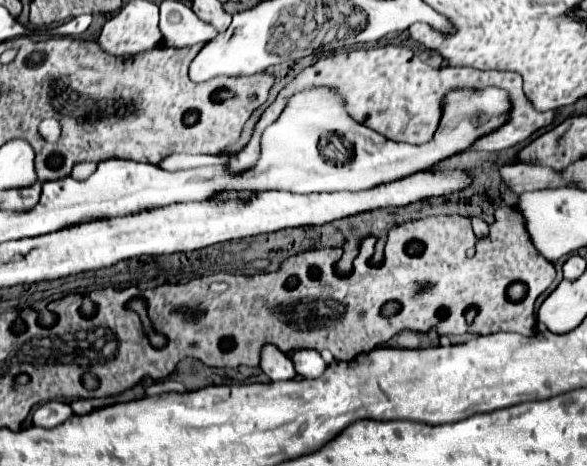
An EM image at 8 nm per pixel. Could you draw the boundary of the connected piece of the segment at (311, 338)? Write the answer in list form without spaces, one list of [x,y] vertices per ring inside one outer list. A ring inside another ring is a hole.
[[[499,206],[495,210],[495,224],[489,226],[489,234],[477,238],[471,228],[471,220],[465,216],[431,216],[423,220],[411,220],[389,230],[385,258],[379,266],[371,266],[369,258],[373,256],[377,238],[369,236],[363,240],[359,256],[353,262],[353,272],[347,274],[347,280],[341,280],[341,274],[333,278],[307,278],[305,268],[309,264],[307,252],[287,258],[281,268],[273,274],[263,274],[255,278],[231,276],[231,274],[213,274],[211,280],[227,284],[223,294],[223,334],[233,340],[247,340],[253,348],[263,350],[263,344],[275,344],[281,352],[291,352],[299,348],[313,348],[317,352],[329,348],[337,360],[351,360],[357,354],[371,352],[383,346],[389,338],[401,330],[423,330],[429,332],[437,326],[439,336],[445,334],[495,334],[495,332],[517,332],[523,336],[535,334],[535,300],[543,294],[555,280],[557,270],[551,262],[539,256],[523,228],[523,216],[519,216],[517,206]],[[411,242],[421,242],[423,250],[417,254],[407,252]],[[289,276],[299,278],[299,286],[287,290],[285,282]],[[513,282],[523,282],[527,286],[527,296],[519,302],[507,298],[507,288]],[[387,302],[397,302],[401,308],[393,316],[383,316],[381,310]],[[441,312],[447,312],[445,318],[439,318]]]

